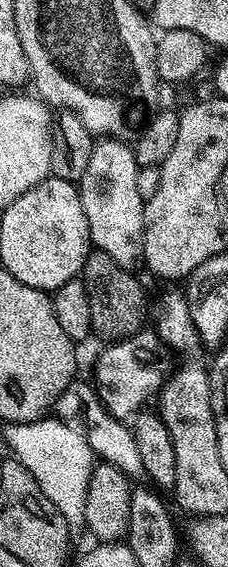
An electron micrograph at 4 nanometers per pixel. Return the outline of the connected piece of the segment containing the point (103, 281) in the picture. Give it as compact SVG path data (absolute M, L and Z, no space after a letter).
M94 249L81 269L80 279L87 288L87 300L91 300L91 324L93 334L102 338L102 343L112 344L142 333L145 322L145 290L141 287L138 275L124 270L107 252Z

